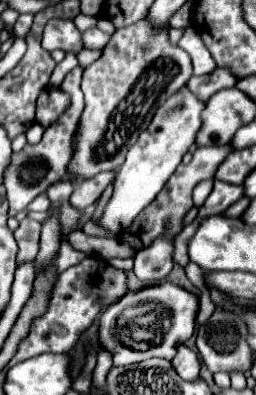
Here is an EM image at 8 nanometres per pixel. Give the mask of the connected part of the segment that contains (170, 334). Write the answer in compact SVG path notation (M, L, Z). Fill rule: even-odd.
M171 281L135 293L129 291L101 315L99 343L113 353L113 365L133 365L151 357L171 361L177 355L177 345L183 345L193 335L197 313L199 297Z

